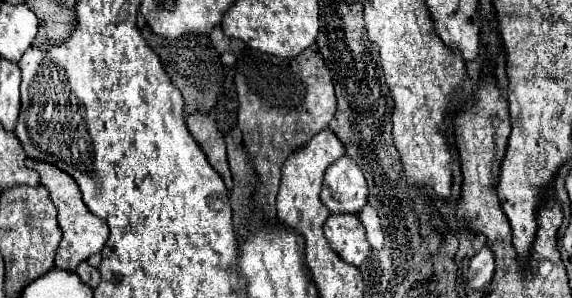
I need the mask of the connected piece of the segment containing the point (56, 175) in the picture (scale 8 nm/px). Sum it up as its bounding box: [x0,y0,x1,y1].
[26,159,108,271]

